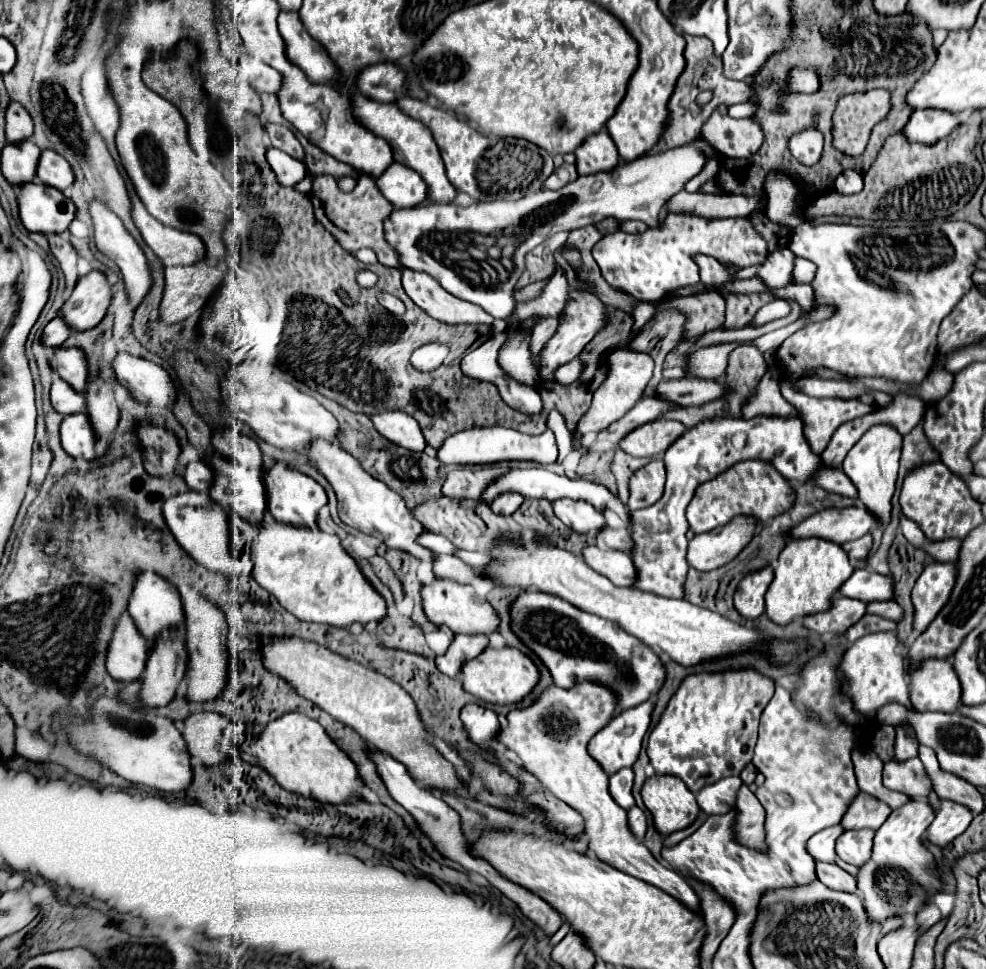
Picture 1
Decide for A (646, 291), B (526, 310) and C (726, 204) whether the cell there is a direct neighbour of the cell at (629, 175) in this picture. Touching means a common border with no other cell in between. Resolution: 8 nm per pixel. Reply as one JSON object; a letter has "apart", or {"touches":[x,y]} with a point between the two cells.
{"A":{"touches":[655,227]},"B":{"touches":[512,311]},"C":{"touches":[671,196]}}

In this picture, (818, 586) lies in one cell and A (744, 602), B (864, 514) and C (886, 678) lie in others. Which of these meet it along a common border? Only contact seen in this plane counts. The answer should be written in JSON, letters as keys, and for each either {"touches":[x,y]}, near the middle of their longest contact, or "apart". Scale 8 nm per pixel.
{"A":{"touches":[767,589]},"B":{"touches":[817,536]},"C":"apart"}

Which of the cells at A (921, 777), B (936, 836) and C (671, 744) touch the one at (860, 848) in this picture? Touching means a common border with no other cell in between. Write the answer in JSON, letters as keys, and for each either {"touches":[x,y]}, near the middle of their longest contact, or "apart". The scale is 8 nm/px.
{"A":"apart","B":"apart","C":"apart"}

